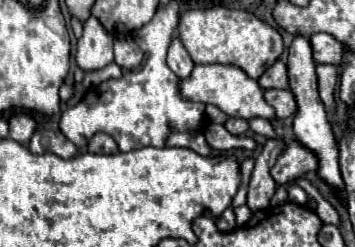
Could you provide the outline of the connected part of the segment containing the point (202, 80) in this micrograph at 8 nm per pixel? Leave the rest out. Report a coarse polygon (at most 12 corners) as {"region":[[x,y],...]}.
{"region":[[194,65],[188,101],[228,117],[274,119],[262,87],[234,65]]}

